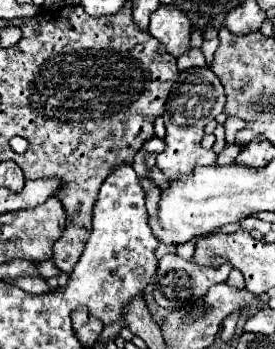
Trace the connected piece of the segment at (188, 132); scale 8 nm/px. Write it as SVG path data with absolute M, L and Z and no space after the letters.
M195 68L179 74L179 80L171 88L167 110L163 114L167 136L165 144L167 150L157 156L157 166L167 176L167 180L175 180L181 174L191 174L195 166L213 166L215 164L215 152L201 148L203 128L207 122L211 122L217 114L221 114L225 108L225 94L219 78L209 68Z

